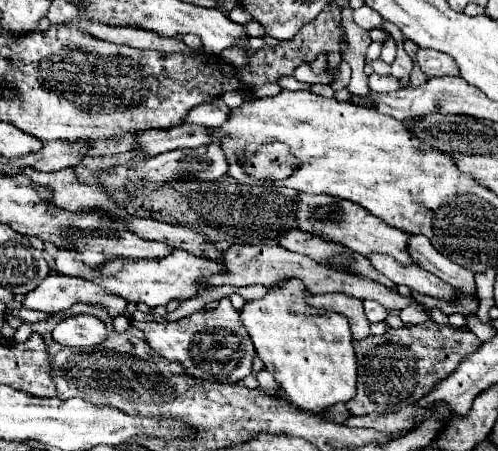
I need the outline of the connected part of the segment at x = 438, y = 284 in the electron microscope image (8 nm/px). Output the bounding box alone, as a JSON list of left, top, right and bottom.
[366,254,456,302]

